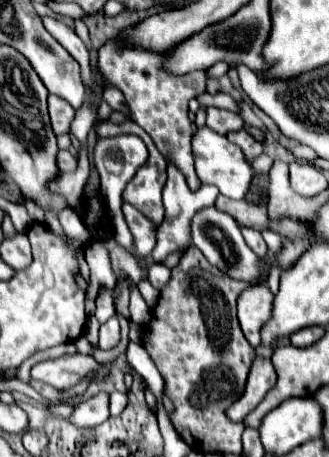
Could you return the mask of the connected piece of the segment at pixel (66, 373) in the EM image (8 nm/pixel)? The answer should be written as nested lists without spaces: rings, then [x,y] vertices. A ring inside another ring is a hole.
[[[74,354],[74,356],[62,356],[56,360],[42,360],[36,366],[32,366],[30,376],[34,380],[42,380],[58,390],[70,388],[78,384],[88,372],[96,370],[96,378],[106,376],[106,368],[98,364],[88,354]]]

